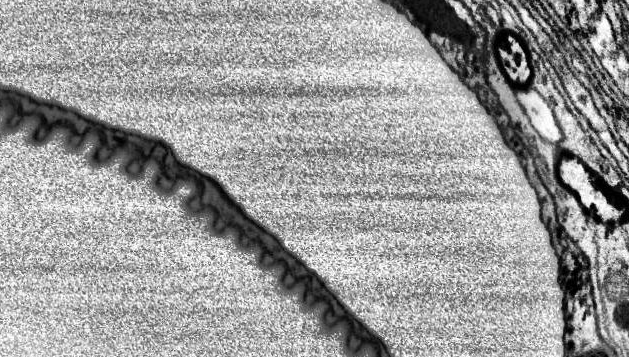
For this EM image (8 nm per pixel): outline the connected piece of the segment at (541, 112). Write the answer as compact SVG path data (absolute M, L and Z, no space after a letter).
M514 86L514 92L516 92L516 100L522 104L522 108L528 114L536 132L546 142L558 144L562 140L562 132L556 124L552 108L546 104L546 100L532 86Z

